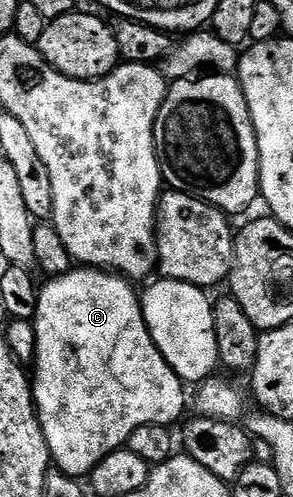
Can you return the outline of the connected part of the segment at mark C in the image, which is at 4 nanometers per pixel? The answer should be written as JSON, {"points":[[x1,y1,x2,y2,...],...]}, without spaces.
{"points":[[73,268,67,274,57,274,49,277,47,281,48,283,45,286,43,283,39,287,40,299,38,300,38,308,34,319,36,328,36,360,34,373,30,378,32,398,36,401,36,415,40,421,42,432,46,436,48,453,55,469,61,470,64,474,69,474,71,478,80,480,83,479,83,474,84,477,91,475,97,464,102,460,106,460,106,456,110,456,110,452,127,447,128,437,130,432,134,432,134,428,142,428,142,424,158,424,159,426,171,427,173,425,172,422,178,421,177,423,179,423,185,417,184,390,186,390,186,386,185,383,181,382,177,374,172,371,170,364,166,364,162,352,158,352,158,348,150,336,148,325,144,319,141,295,138,290,136,294,135,288,132,287,135,285,129,279,122,278,119,274,107,270]]}

